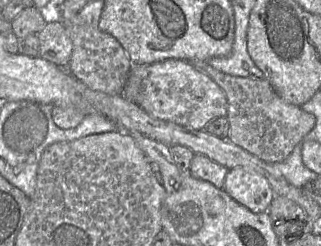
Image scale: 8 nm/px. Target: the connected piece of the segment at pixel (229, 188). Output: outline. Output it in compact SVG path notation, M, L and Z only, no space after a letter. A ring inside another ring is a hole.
M242 167L228 170L223 190L253 213L266 212L276 196L264 176Z

